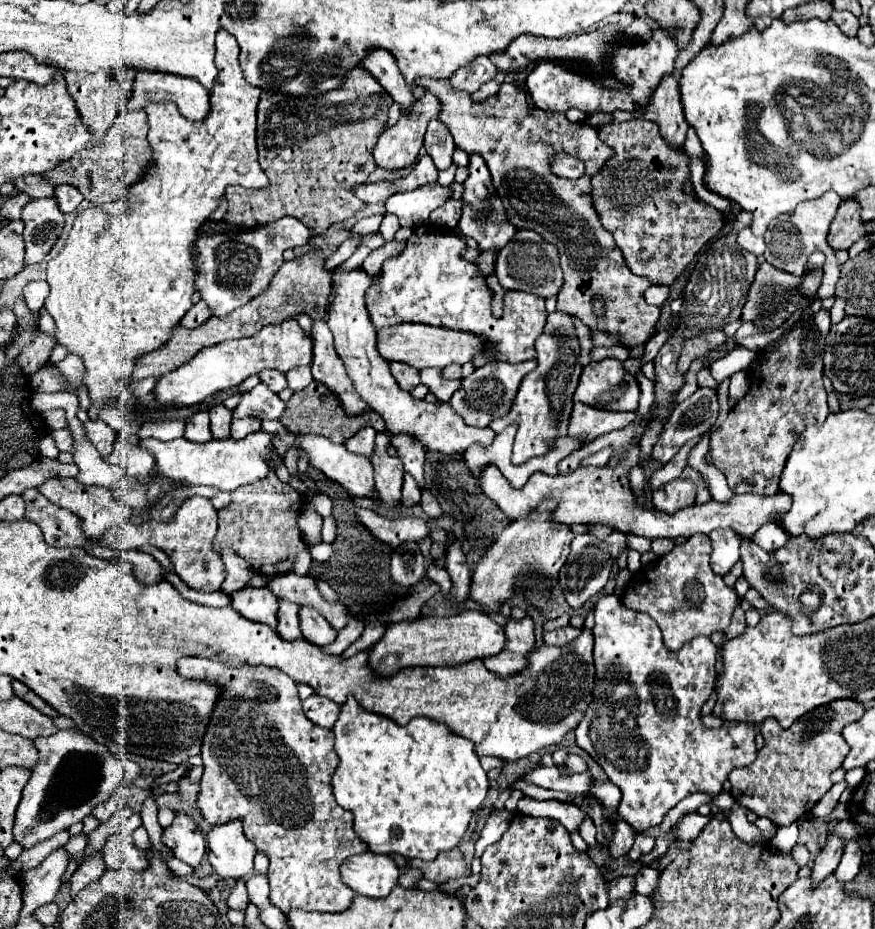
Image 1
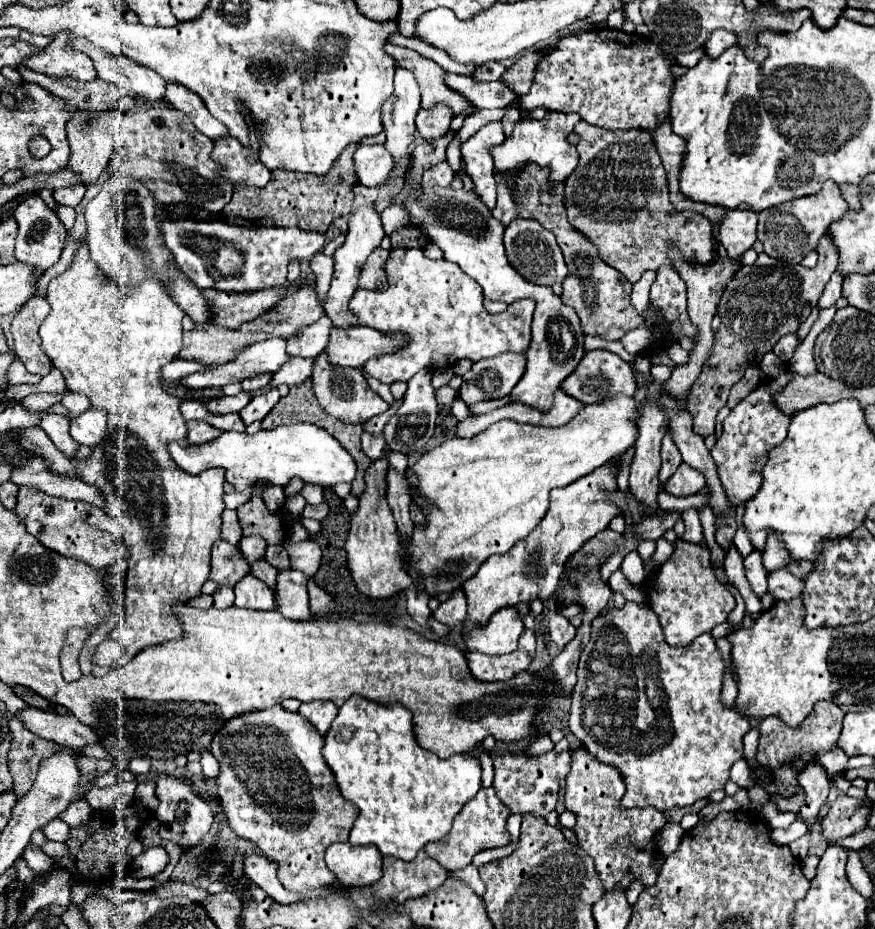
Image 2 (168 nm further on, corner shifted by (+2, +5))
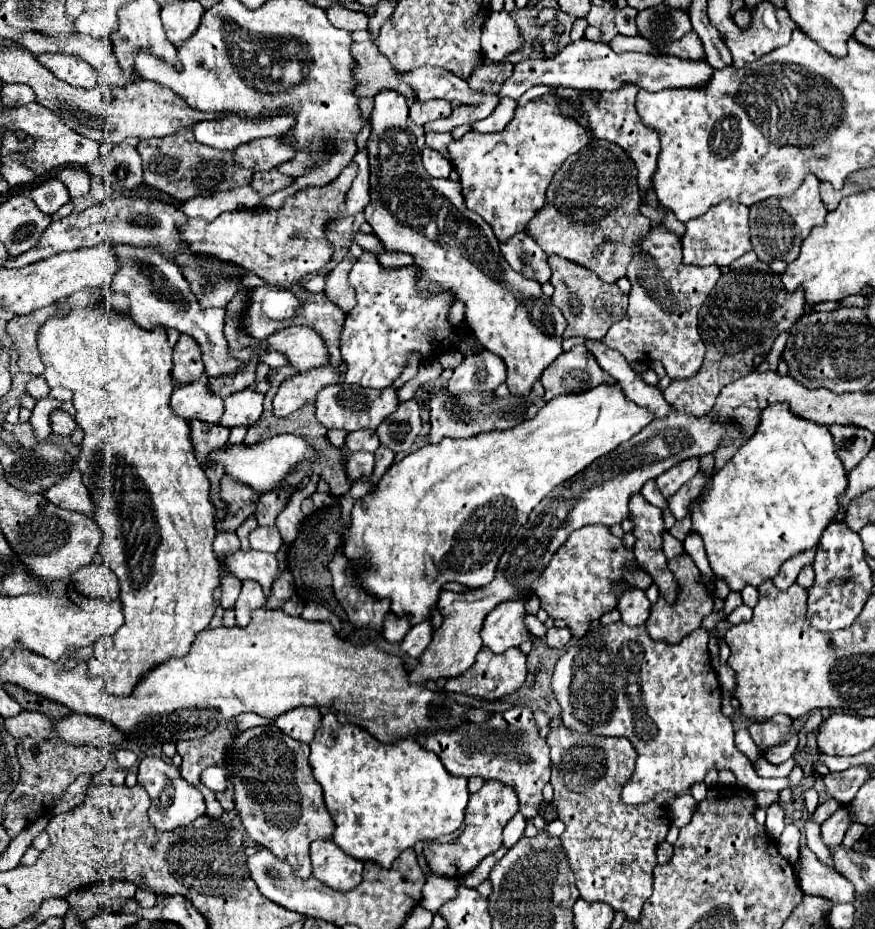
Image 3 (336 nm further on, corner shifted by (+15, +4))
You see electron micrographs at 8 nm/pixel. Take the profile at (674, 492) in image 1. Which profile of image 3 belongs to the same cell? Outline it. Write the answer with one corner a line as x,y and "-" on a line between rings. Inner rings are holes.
696,457
688,459
688,461
682,461
680,465
674,465
672,469
668,469
668,473
662,473
658,479
656,479
656,485
660,489
660,493
670,499
686,481
690,481
696,471
700,469
700,461

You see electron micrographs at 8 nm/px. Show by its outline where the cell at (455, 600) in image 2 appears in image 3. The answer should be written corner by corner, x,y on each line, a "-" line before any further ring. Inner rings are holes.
424,621
420,625
414,625
406,633
406,637
400,643
400,649
410,657
420,657
430,641
432,641
432,627
430,621

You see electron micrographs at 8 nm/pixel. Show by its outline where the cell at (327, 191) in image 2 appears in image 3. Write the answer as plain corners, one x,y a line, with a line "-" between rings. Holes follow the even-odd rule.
266,173
262,177
254,177
252,181
252,189
258,191
262,197
274,193
274,191
280,191
288,185
292,185
294,181
288,181
288,177
284,177
282,173

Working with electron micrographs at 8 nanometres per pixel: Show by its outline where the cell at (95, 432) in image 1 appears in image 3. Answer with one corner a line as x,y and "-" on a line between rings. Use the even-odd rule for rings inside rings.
58,409
58,411
54,411
50,415
50,427
58,435
72,435
72,431
76,429
76,421
66,411
60,411

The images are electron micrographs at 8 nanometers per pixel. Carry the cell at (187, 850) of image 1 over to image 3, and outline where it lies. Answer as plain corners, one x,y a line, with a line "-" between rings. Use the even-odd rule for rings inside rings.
144,757
140,761
140,769
138,769
138,781
146,787
152,805
148,809
150,821
156,829
160,831
168,831
168,829
176,829
176,825
188,825
188,821
194,821
196,817
206,813
206,805
204,805
204,797
202,793
192,787
190,783
186,783
180,777
180,769
166,763
162,757

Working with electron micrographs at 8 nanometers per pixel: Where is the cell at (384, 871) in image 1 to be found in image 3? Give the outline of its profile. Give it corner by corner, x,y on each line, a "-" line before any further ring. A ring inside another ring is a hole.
332,839
314,841
310,845
314,877
324,885
340,891
354,889
362,881
362,861
344,853

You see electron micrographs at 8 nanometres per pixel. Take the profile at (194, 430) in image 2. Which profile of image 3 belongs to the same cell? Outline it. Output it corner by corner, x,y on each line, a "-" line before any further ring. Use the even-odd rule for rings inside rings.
192,419
190,429
192,429
192,443
194,443
194,449
196,449
196,457
202,465
208,463
208,455
212,451
222,449
222,447
228,445
230,429
226,429
226,427
208,425
204,421

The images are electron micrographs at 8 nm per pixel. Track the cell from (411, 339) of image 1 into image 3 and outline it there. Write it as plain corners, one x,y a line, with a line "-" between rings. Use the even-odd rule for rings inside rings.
292,325
276,331
268,339
268,351
284,353
288,363
298,371
320,367
328,363
324,341
316,335
314,329

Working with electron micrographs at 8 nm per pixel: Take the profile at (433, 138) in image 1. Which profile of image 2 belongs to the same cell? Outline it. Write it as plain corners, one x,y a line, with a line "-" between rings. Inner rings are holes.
437,104
437,108
423,110
417,114
417,130
425,142
435,142
449,132
449,124
453,120
453,112
449,108

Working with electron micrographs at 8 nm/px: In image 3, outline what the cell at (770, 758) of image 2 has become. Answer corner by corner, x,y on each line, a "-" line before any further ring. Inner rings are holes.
776,715
764,723
754,723
750,725
750,735
754,739
754,743
758,745
760,751
778,745
780,741
784,741
790,733
792,733
792,719
784,717
784,715

